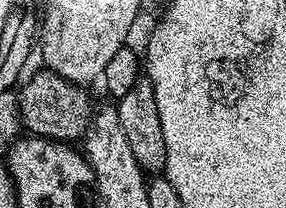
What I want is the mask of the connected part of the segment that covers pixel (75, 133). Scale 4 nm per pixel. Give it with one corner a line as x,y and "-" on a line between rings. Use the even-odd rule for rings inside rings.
39,71
28,82
19,86
19,107
22,125
29,134
50,137
55,141
72,143
83,138
88,124
92,121
94,104
88,98
88,89
62,79
57,73

